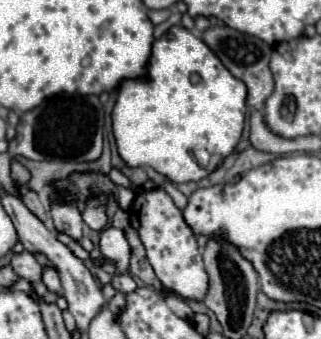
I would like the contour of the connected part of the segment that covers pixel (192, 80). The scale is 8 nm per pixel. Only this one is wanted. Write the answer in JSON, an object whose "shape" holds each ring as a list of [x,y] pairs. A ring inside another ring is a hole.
{"shape":[[[173,26],[153,42],[149,76],[145,80],[121,82],[117,104],[113,108],[113,134],[121,158],[129,166],[151,166],[173,182],[197,182],[209,176],[239,144],[245,124],[245,84],[223,68],[221,60],[207,44],[183,26]]]}

